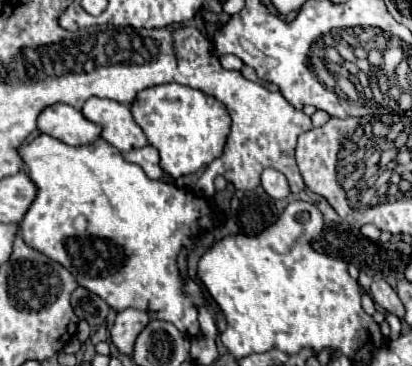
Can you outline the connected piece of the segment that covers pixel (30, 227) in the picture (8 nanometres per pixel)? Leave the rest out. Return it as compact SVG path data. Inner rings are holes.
M39 135L35 141L21 145L19 153L25 167L29 167L29 177L39 187L37 199L21 223L23 241L49 259L61 263L67 271L71 271L81 287L99 295L117 313L135 307L147 311L151 319L173 323L187 339L197 337L197 309L209 303L195 281L189 277L183 281L177 257L183 247L187 251L195 249L199 231L217 225L217 217L213 215L207 199L197 197L189 189L179 189L173 183L151 181L139 165L125 161L121 151L103 139L85 147L69 147L49 135ZM79 215L87 221L85 231L75 229L75 219Z

